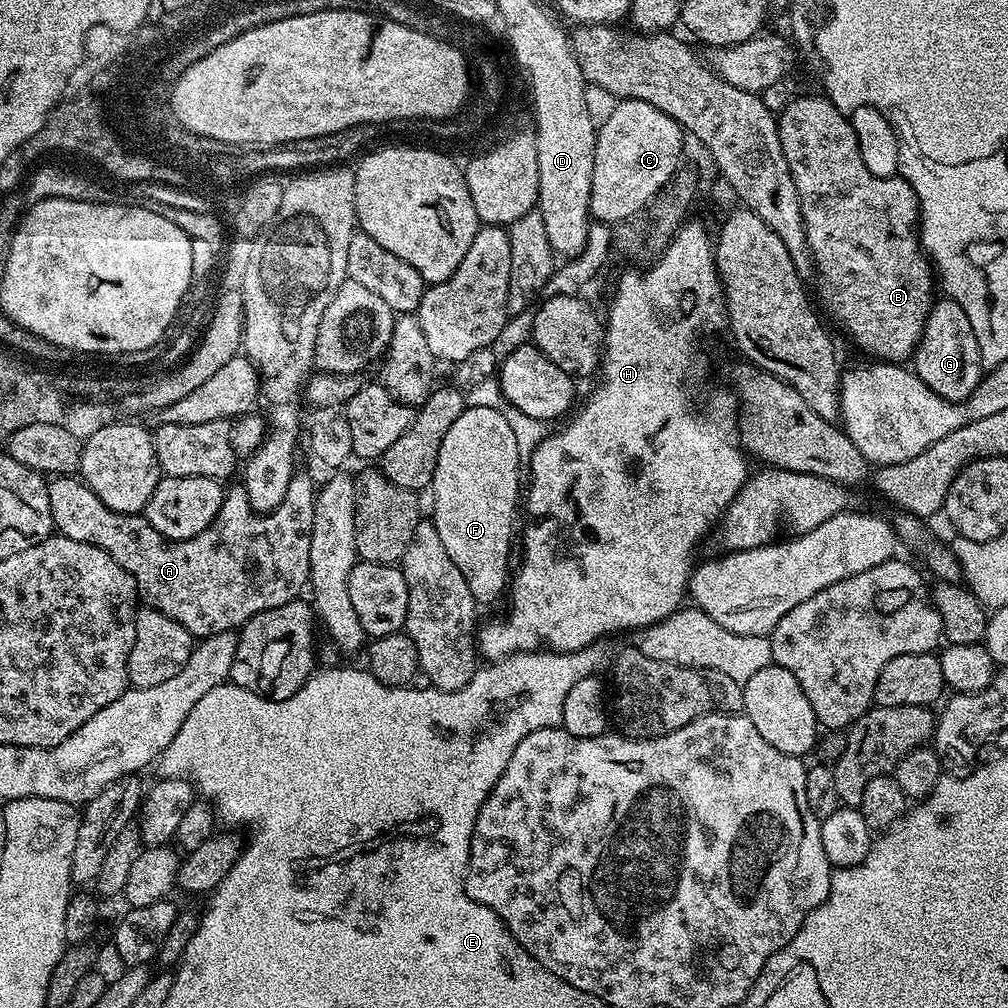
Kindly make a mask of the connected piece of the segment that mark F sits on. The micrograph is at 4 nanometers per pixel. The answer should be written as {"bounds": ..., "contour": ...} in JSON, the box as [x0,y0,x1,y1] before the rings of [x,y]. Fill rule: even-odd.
{"bounds":[430,405,522,606],"contour":[[[467,405],[446,432],[438,452],[438,464],[430,485],[433,512],[430,514],[430,519],[438,532],[442,546],[445,547],[458,570],[462,572],[462,576],[466,578],[471,596],[482,606],[496,601],[508,588],[510,568],[508,572],[507,564],[514,534],[516,508],[518,512],[522,492],[520,463],[522,457],[518,450],[518,442],[515,441],[515,435],[511,431],[510,422],[507,422],[504,412],[486,406]]]}

